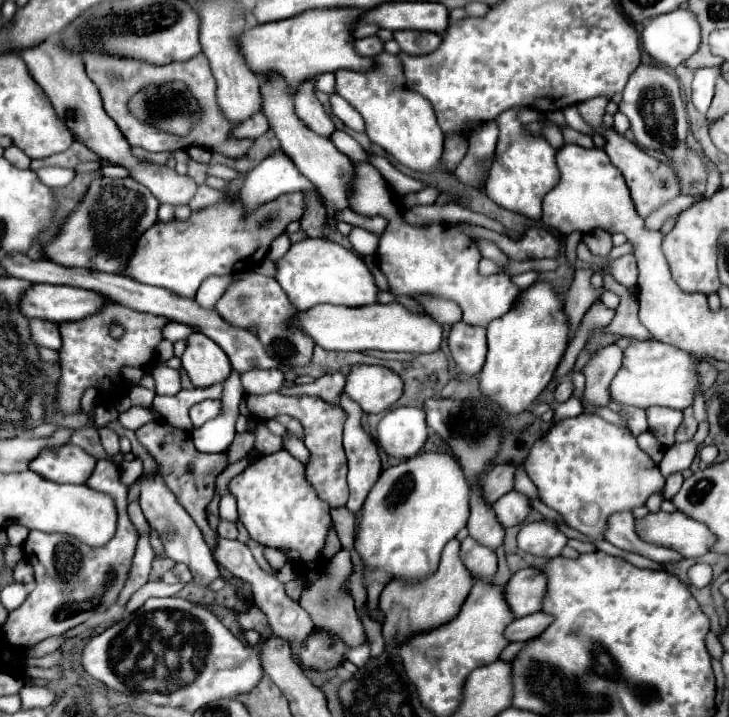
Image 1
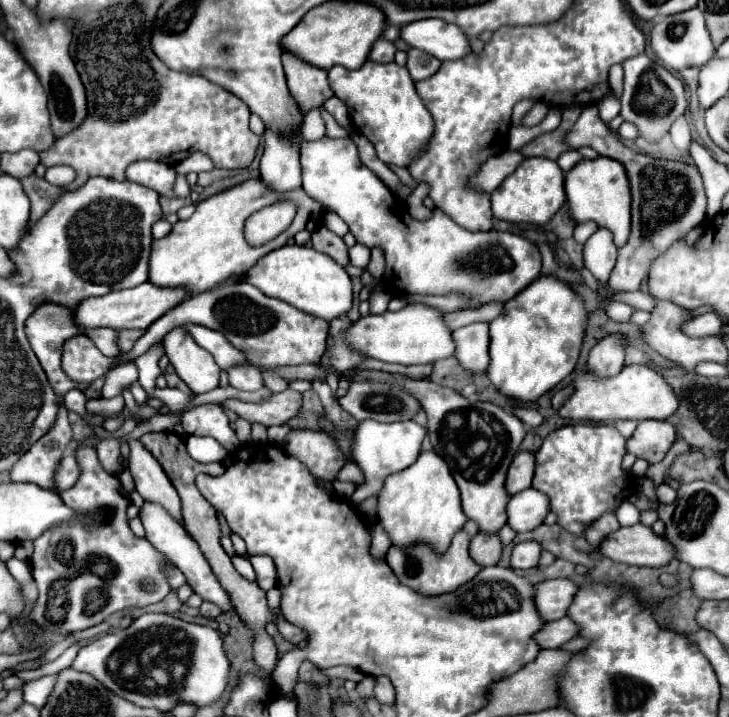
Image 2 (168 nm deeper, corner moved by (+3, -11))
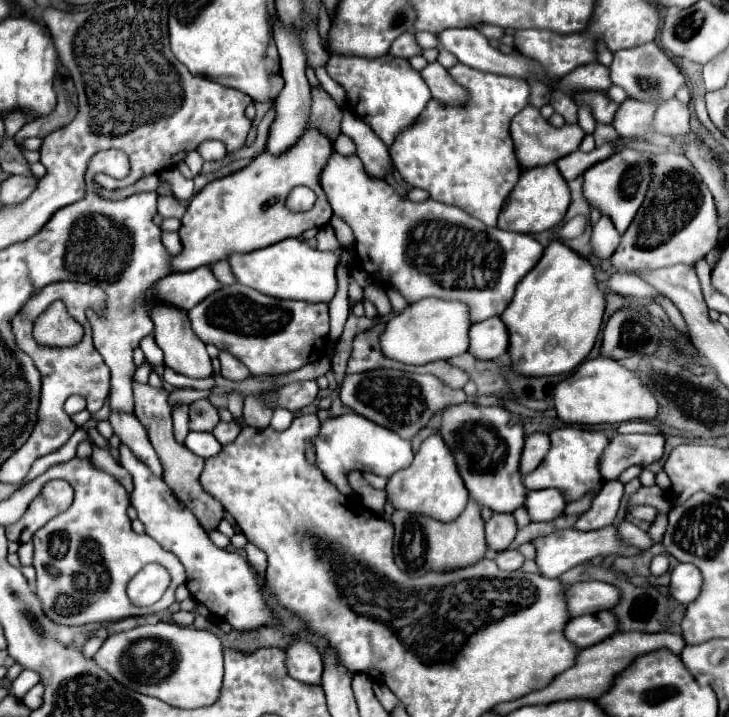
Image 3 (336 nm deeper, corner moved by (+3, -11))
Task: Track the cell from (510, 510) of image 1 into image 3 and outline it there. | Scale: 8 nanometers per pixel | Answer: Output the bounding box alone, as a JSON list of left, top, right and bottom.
[525,490,565,522]

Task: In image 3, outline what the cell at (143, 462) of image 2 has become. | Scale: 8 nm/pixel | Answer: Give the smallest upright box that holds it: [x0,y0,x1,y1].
[109,412,163,476]

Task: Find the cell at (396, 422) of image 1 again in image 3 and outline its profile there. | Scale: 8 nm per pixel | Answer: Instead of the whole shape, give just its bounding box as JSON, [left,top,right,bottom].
[315,412,413,486]

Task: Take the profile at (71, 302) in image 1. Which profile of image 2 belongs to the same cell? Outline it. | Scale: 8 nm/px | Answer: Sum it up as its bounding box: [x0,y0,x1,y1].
[75,282,189,330]

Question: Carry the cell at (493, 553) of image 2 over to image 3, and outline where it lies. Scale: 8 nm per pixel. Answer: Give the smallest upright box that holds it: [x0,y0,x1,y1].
[485,516,517,552]

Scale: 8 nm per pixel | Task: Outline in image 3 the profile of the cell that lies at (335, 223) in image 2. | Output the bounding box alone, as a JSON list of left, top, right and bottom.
[229,240,343,302]

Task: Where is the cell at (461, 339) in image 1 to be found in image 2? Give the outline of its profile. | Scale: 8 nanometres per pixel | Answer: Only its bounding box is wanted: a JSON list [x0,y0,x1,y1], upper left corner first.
[453,322,489,372]

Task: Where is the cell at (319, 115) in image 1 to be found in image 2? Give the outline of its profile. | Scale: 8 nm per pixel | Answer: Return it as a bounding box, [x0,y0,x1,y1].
[283,52,335,112]

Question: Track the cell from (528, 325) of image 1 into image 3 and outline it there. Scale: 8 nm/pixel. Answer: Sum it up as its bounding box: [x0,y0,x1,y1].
[501,242,605,378]

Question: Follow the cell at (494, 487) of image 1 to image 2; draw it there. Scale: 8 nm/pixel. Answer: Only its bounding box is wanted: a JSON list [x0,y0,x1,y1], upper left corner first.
[507,450,535,494]

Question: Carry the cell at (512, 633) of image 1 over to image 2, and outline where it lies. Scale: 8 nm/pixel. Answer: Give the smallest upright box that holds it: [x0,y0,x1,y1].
[535,616,579,648]

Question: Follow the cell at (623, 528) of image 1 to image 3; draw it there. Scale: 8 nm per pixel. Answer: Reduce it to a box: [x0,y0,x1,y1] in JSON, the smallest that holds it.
[575,480,623,532]

